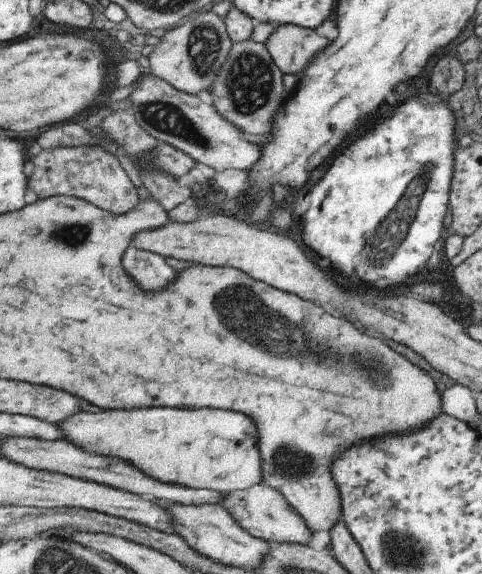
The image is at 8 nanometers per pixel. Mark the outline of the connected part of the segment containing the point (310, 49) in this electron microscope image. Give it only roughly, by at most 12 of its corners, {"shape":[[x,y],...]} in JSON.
{"shape":[[298,24],[274,27],[264,44],[282,75],[328,43]]}

